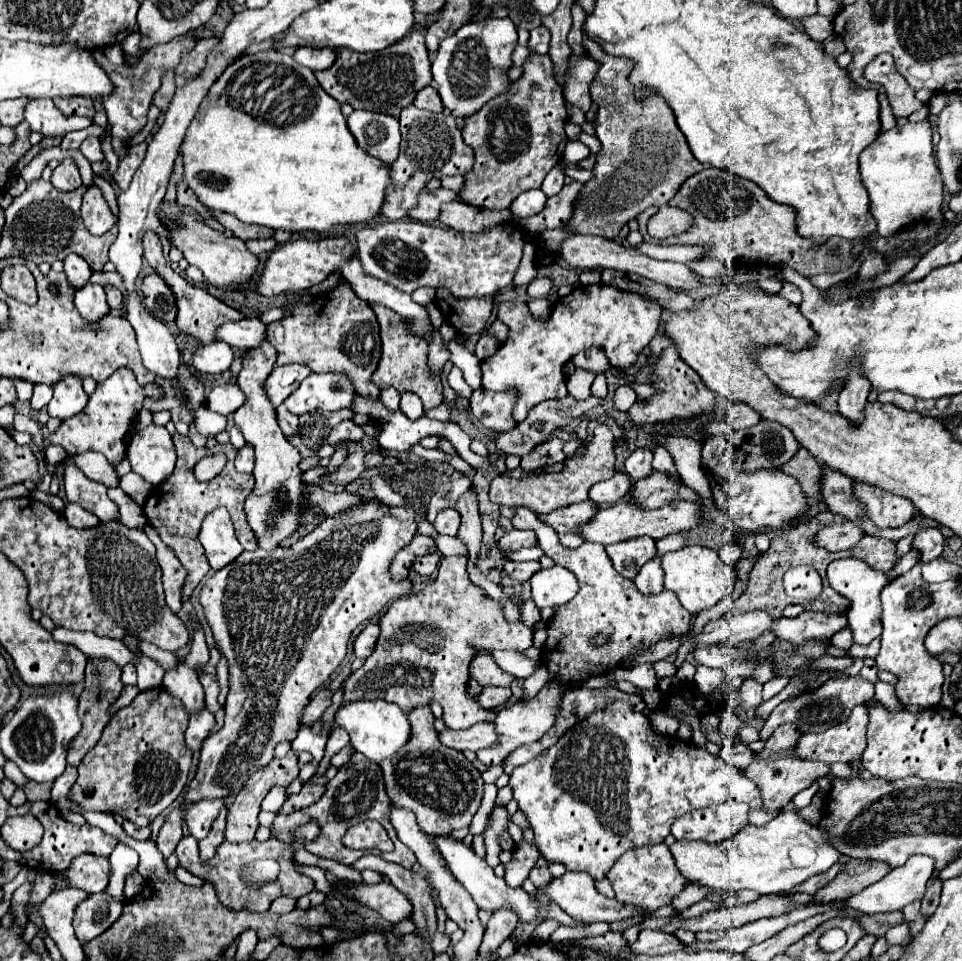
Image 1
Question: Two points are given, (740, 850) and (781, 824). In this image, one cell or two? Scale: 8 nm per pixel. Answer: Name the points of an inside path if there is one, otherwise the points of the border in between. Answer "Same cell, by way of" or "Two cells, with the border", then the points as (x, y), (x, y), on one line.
Same cell, by way of (760, 834)

